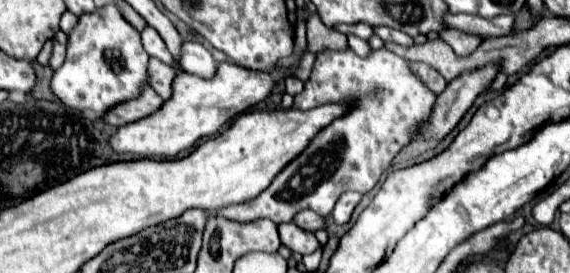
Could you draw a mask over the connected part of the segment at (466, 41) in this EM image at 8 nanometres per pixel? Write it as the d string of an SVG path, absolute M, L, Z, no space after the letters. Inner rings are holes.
M457 29L441 31L441 39L443 39L445 43L449 43L449 45L453 47L453 51L455 51L457 55L461 55L461 57L463 57L463 55L471 55L471 53L477 49L477 45L481 43L479 37L461 33L461 31L457 31Z

